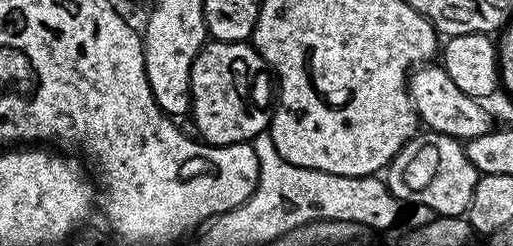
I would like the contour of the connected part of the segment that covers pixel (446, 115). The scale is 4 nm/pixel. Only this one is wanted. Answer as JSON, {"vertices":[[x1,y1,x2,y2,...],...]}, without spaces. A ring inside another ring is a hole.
{"vertices":[[424,63,412,68,407,79,407,94,413,103,415,113,420,122,433,133,443,133,447,137,466,139,490,133,493,128,493,120,490,115,479,105,476,98,465,95,453,79,449,79,442,64]]}

